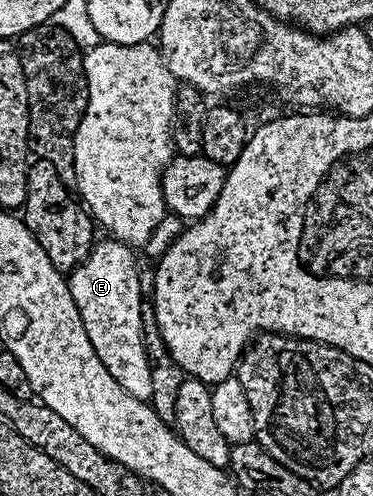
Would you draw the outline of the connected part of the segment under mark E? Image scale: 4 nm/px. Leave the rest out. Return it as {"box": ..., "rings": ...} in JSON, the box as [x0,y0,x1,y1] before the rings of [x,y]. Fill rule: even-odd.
{"box":[67,238,151,402],"rings":[[[112,238],[98,239],[93,249],[87,254],[82,264],[68,273],[67,283],[71,298],[83,318],[83,326],[87,330],[87,338],[91,338],[91,346],[95,346],[95,354],[99,354],[99,362],[107,366],[107,374],[127,390],[135,398],[148,402],[151,398],[151,361],[145,352],[145,334],[141,331],[141,276],[137,273],[137,260],[133,257],[134,249],[122,240]]]}

